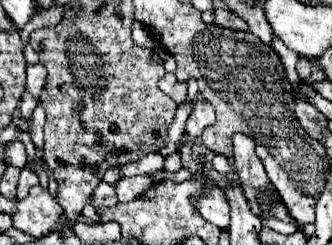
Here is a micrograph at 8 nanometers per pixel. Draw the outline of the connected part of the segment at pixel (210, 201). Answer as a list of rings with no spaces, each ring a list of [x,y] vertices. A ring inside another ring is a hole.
[[[213,188],[211,192],[205,192],[203,196],[199,196],[199,200],[195,200],[195,208],[199,208],[199,214],[219,226],[219,228],[229,228],[229,204],[221,192],[221,188]]]

